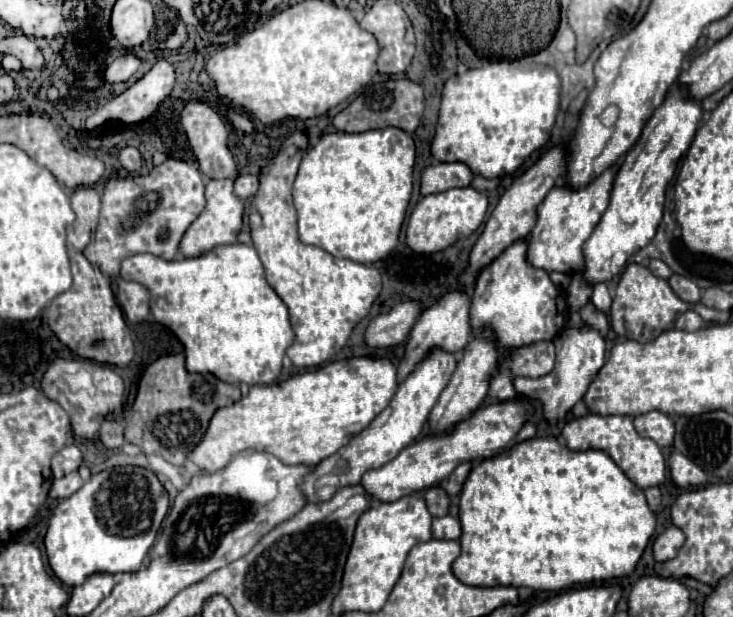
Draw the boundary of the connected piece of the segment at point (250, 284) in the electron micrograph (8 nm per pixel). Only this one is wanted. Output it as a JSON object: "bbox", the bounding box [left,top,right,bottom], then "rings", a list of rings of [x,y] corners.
{"bbox":[121,245,295,383],"rings":[[[223,245],[213,251],[179,261],[163,261],[155,255],[131,255],[121,265],[121,277],[145,285],[151,293],[151,313],[157,323],[169,327],[185,347],[189,373],[213,373],[225,383],[275,383],[287,347],[293,343],[295,333],[289,323],[289,313],[281,297],[265,281],[265,269],[253,245]]]}

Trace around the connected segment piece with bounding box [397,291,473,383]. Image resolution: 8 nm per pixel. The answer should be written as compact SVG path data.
M461 291L455 293L447 293L441 301L437 301L435 305L431 305L429 309L423 311L423 315L417 319L409 341L405 345L405 353L403 359L397 367L397 383L401 383L419 361L423 361L431 351L441 349L445 353L461 353L465 349L465 345L471 339L471 327L469 327L469 297Z

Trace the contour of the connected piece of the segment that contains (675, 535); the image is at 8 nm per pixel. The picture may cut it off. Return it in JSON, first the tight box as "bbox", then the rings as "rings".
{"bbox":[653,527,685,561],"rings":[[[667,527],[653,543],[653,559],[655,561],[669,561],[677,555],[681,545],[685,543],[685,535],[677,527]]]}

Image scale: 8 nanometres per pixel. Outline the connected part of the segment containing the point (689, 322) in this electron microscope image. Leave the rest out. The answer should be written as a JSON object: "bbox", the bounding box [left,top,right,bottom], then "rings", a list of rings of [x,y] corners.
{"bbox":[675,311,705,331],"rings":[[[685,311],[675,321],[675,329],[683,329],[683,331],[697,331],[703,325],[705,325],[705,321],[695,311]]]}

